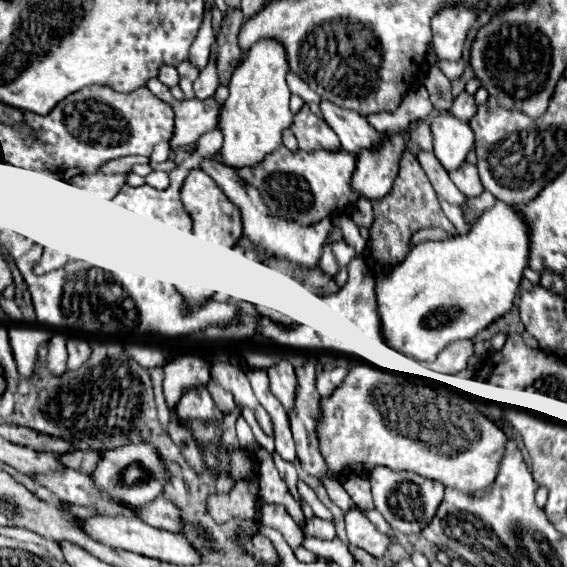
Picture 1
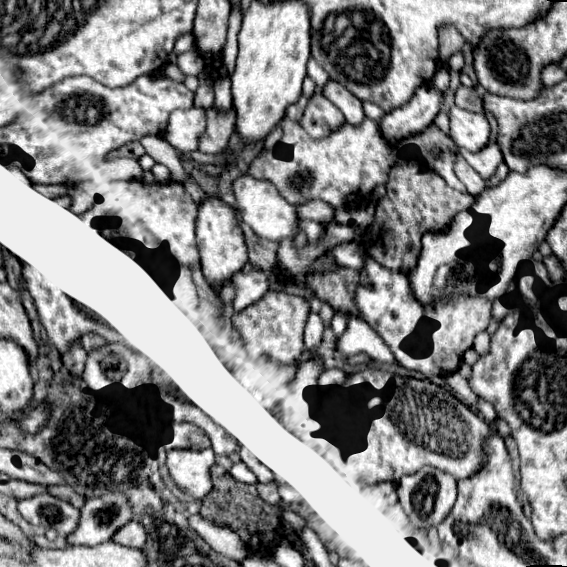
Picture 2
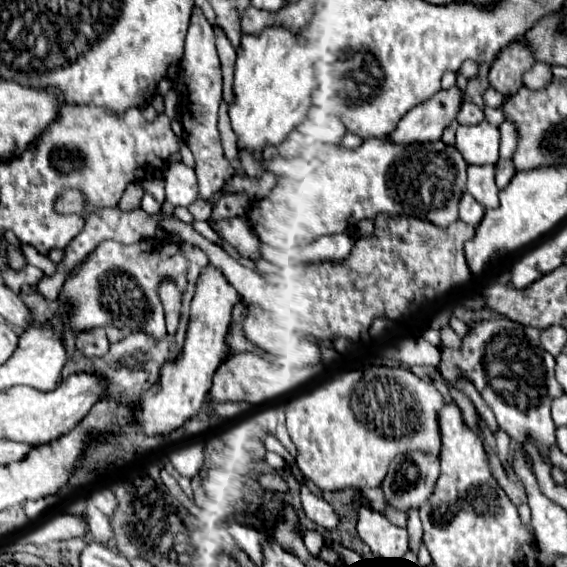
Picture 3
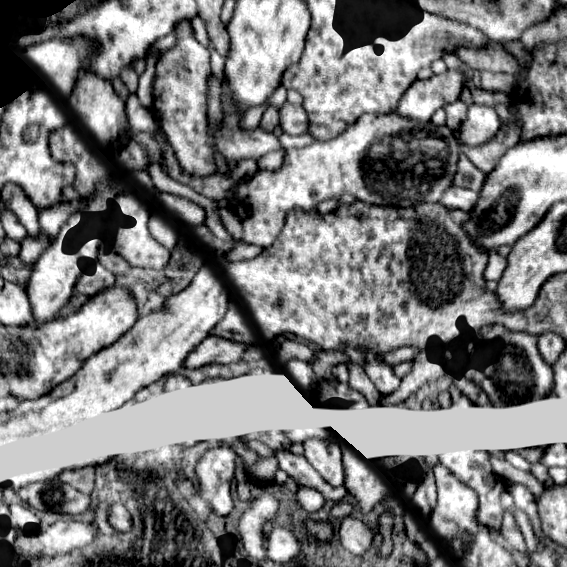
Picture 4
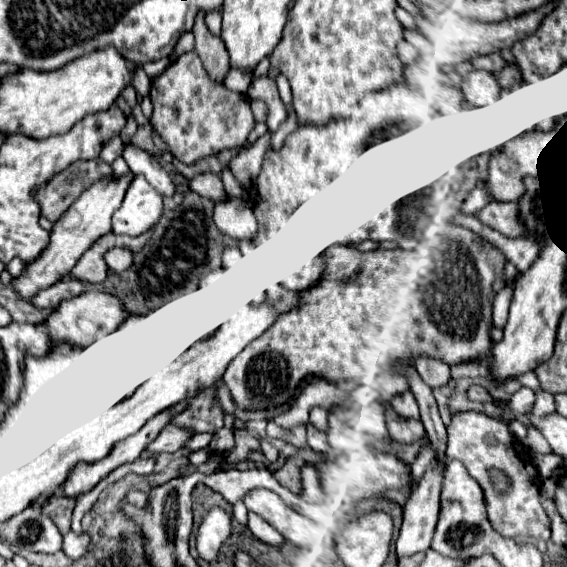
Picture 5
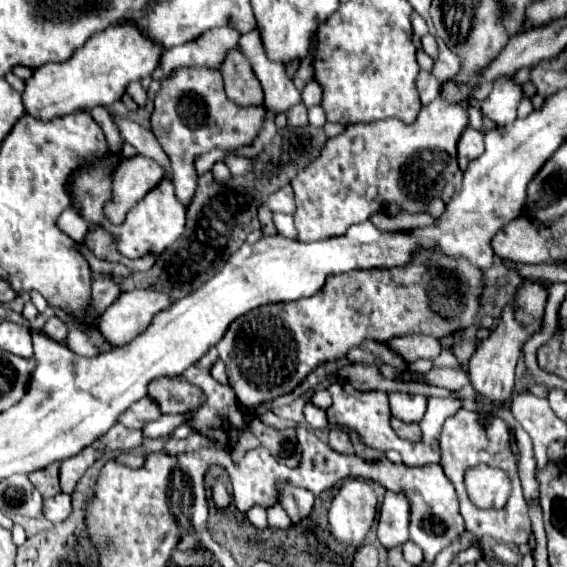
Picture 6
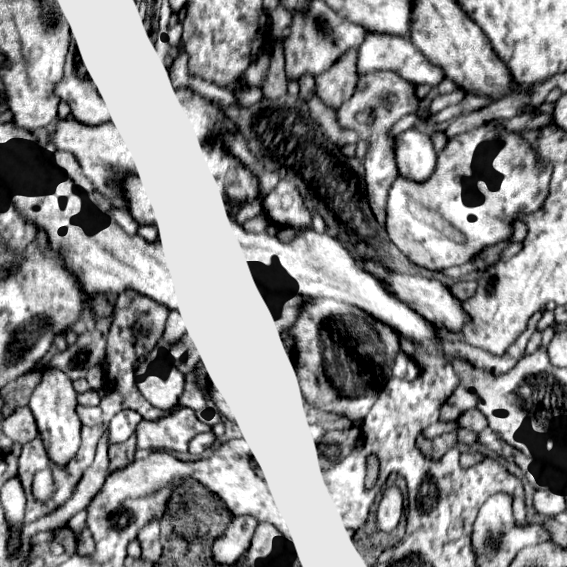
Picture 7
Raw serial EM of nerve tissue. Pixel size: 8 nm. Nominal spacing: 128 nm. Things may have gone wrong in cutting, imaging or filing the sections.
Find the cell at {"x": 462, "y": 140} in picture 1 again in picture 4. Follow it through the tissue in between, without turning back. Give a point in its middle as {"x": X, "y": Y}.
{"x": 483, "y": 123}

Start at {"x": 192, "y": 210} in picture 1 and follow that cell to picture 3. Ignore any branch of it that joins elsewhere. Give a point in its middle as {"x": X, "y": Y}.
{"x": 182, "y": 386}

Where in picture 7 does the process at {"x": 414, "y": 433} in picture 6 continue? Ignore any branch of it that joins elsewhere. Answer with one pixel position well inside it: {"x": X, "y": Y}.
{"x": 122, "y": 453}

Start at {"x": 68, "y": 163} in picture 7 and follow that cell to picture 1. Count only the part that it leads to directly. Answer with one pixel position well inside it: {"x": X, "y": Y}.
{"x": 464, "y": 107}

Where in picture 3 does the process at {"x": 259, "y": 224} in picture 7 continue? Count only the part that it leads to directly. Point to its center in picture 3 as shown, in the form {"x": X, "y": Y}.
{"x": 428, "y": 180}

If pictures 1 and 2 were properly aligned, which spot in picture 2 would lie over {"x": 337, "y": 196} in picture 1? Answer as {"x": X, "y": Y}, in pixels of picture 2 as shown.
{"x": 350, "y": 184}

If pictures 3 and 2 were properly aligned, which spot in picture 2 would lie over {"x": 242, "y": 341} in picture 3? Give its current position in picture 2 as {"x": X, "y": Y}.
{"x": 249, "y": 299}

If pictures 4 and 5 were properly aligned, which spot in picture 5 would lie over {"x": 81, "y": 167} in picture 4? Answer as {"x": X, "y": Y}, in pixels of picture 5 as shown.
{"x": 52, "y": 205}

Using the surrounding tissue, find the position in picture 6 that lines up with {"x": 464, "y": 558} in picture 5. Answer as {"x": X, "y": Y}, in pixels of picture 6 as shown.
{"x": 446, "y": 552}

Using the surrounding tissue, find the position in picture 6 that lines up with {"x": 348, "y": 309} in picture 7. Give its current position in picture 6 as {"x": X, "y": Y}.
{"x": 254, "y": 315}

